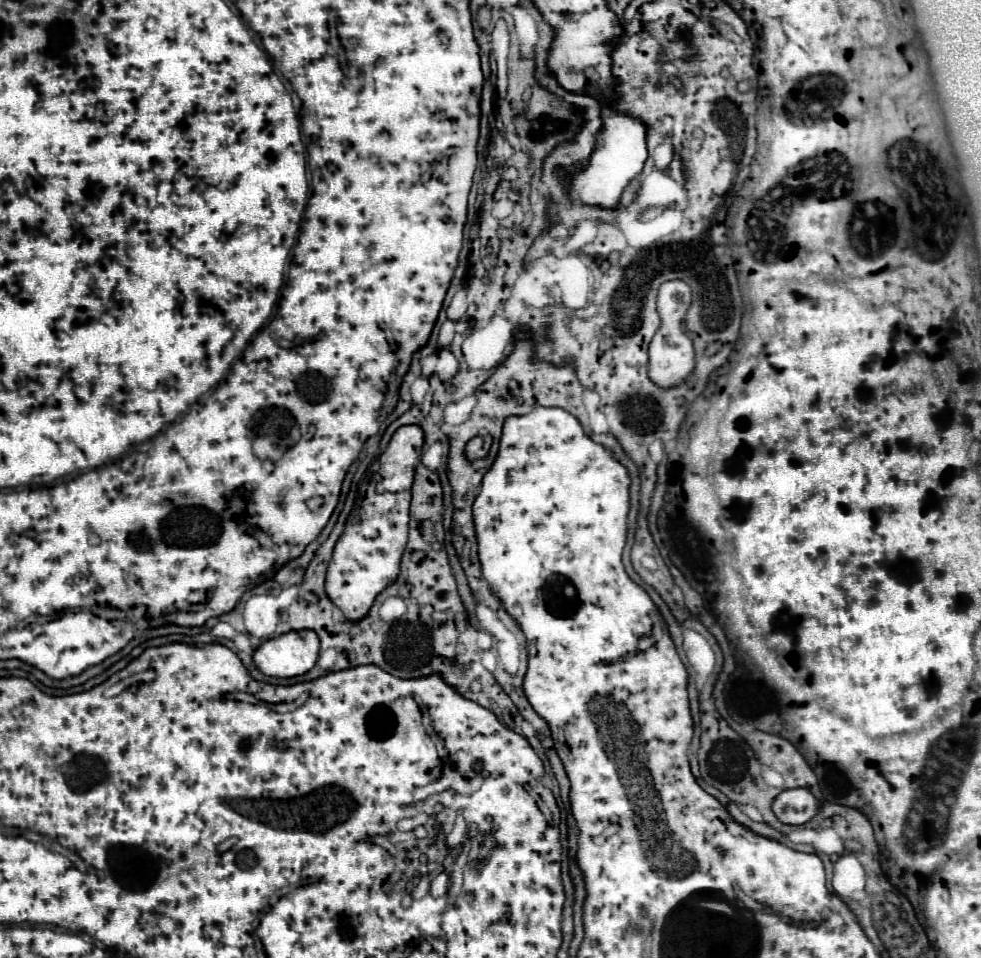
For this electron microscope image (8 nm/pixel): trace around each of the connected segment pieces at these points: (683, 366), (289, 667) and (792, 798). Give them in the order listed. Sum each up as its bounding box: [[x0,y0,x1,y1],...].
[[649,287,695,387],[253,631,319,679],[773,789,819,825]]

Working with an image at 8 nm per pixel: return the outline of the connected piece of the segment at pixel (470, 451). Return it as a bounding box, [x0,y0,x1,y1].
[465,433,491,461]

